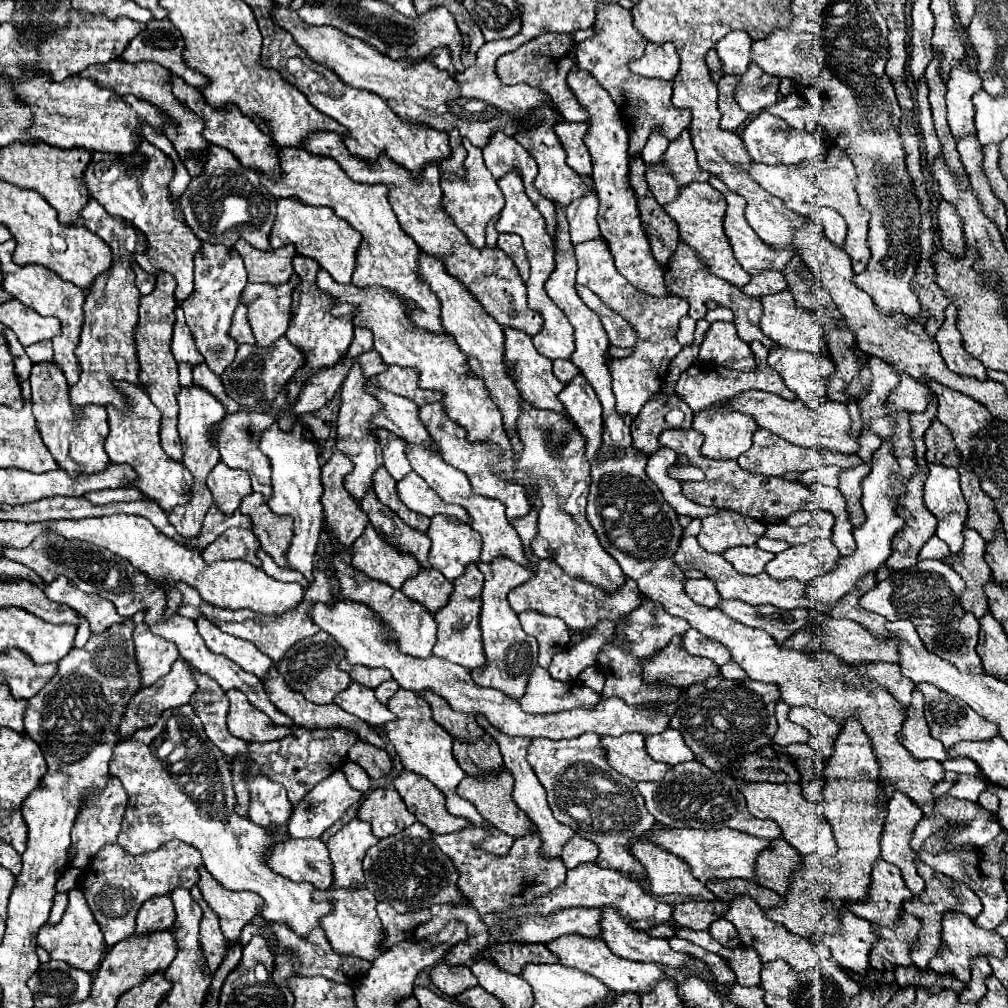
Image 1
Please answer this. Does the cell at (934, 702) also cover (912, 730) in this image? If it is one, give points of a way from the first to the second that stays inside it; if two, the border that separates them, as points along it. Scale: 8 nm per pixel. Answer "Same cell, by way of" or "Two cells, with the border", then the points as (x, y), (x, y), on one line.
Two cells, with the border (916, 689), (922, 692), (924, 696), (924, 715), (930, 728), (931, 736), (935, 740), (942, 742), (946, 751), (948, 751)

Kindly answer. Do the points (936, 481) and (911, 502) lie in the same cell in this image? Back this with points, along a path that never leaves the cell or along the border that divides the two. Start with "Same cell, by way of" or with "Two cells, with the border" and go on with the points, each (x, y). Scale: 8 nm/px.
Two cells, with the border (928, 464), (929, 475), (922, 485), (922, 499), (929, 512), (932, 512), (935, 518), (937, 518), (935, 535)

